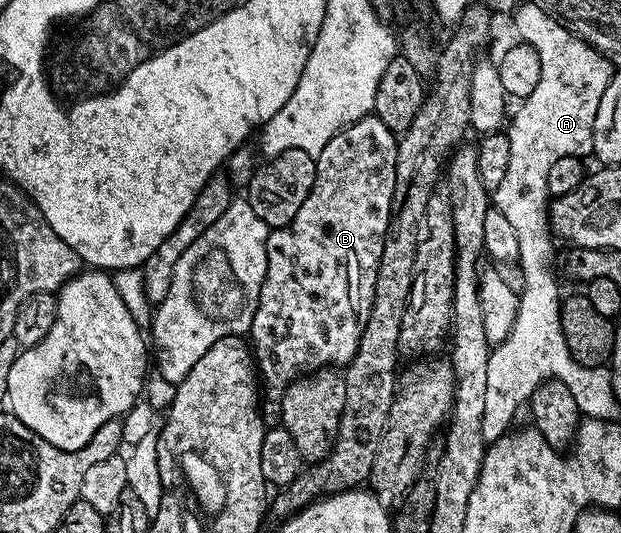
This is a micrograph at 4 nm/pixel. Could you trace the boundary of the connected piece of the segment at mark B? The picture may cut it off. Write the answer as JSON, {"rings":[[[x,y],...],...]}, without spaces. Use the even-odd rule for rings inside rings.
{"rings":[[[375,115],[359,119],[343,131],[336,133],[331,139],[331,143],[327,143],[327,147],[323,147],[323,151],[315,158],[317,163],[315,183],[307,195],[307,199],[303,199],[303,207],[299,207],[299,211],[295,211],[295,219],[291,219],[291,223],[287,223],[282,229],[270,232],[267,239],[267,275],[263,279],[263,287],[251,330],[251,348],[255,354],[255,364],[264,388],[266,385],[269,389],[283,391],[291,381],[297,380],[298,377],[308,374],[318,367],[344,367],[355,355],[355,351],[359,347],[359,339],[363,335],[363,327],[367,327],[367,319],[371,315],[371,303],[375,299],[377,268],[379,267],[379,259],[383,255],[385,236],[389,230],[391,203],[395,195],[397,143],[398,138],[389,130],[387,123],[383,123]]]}

